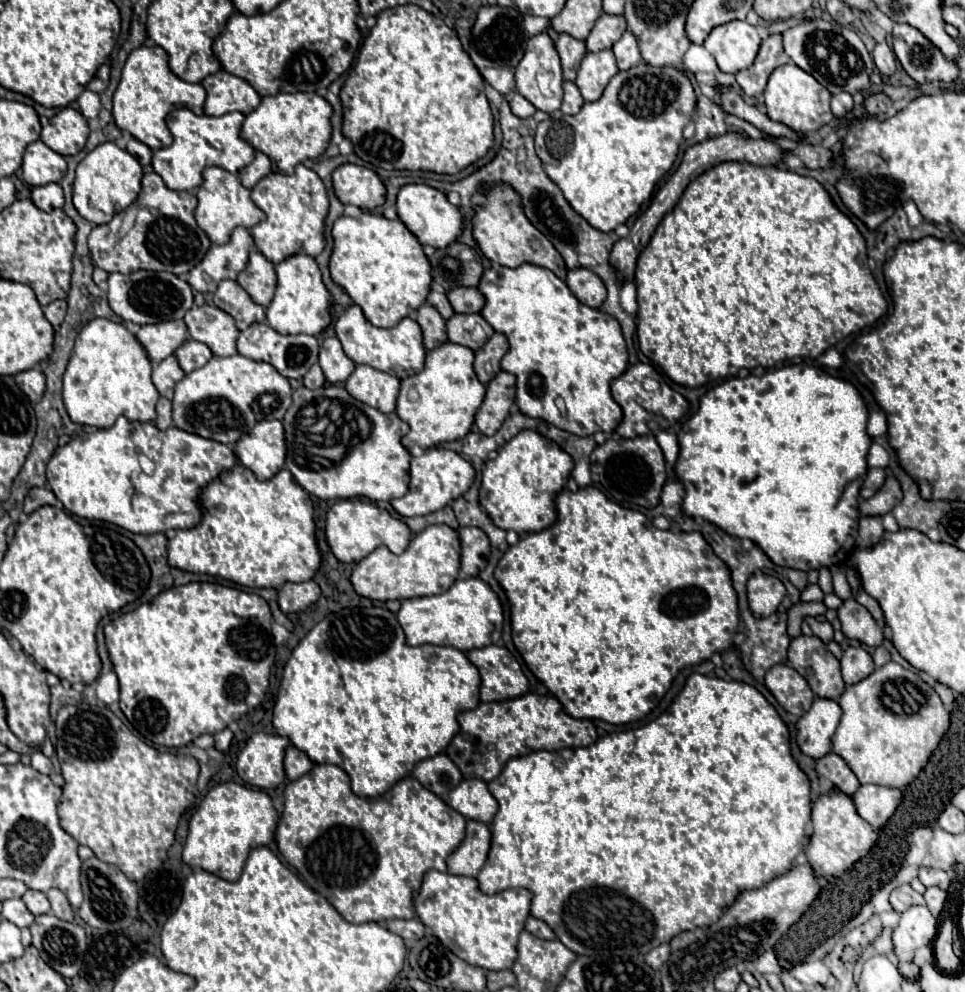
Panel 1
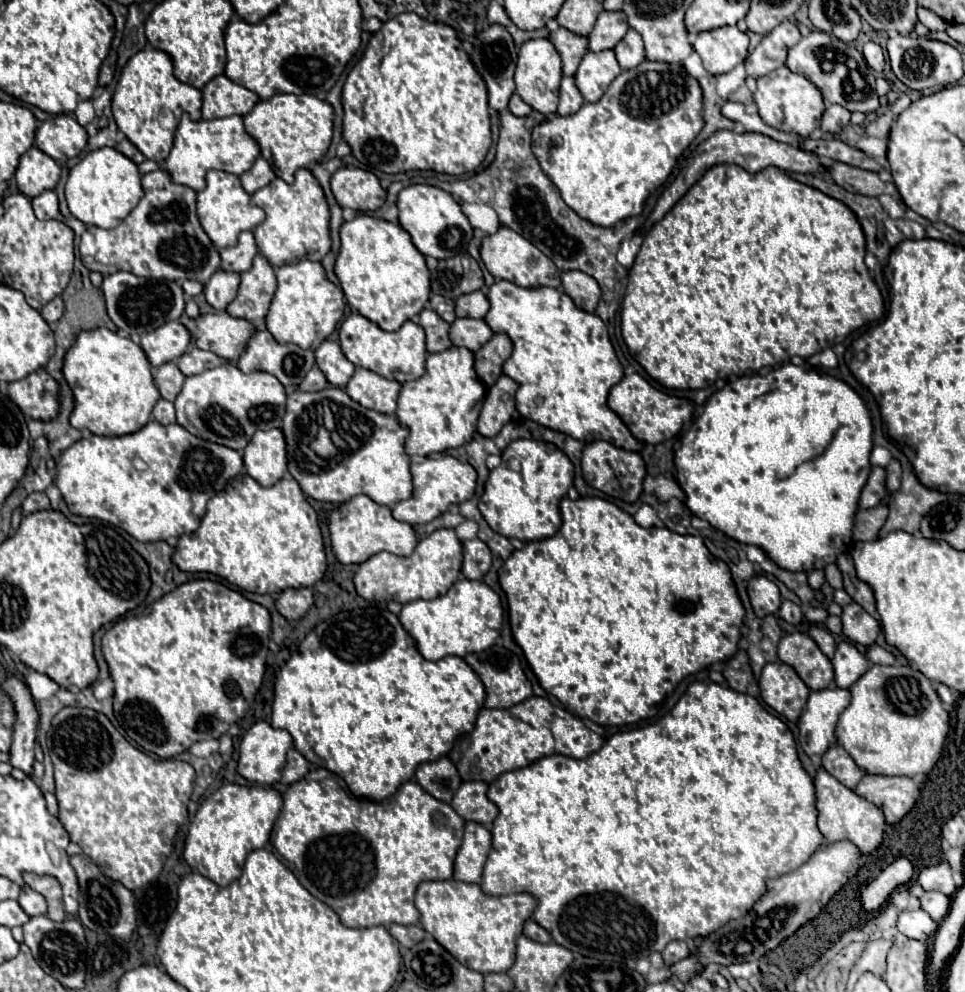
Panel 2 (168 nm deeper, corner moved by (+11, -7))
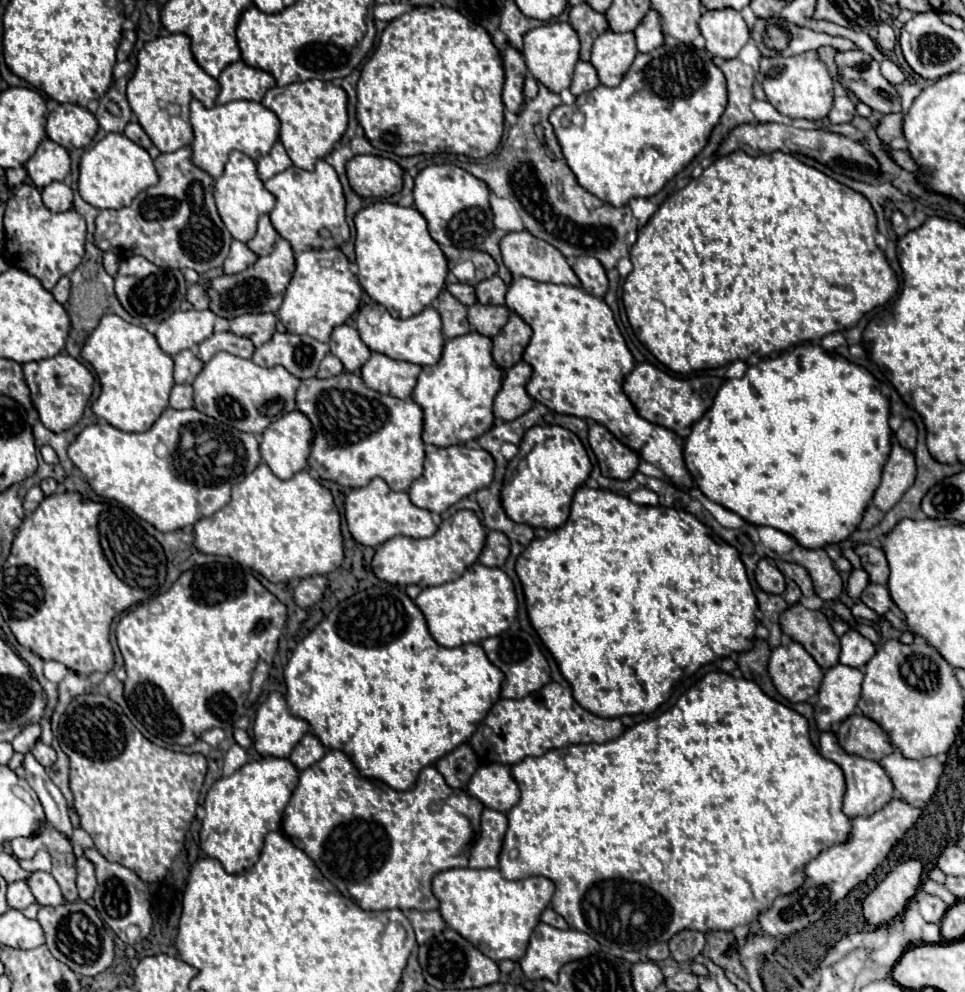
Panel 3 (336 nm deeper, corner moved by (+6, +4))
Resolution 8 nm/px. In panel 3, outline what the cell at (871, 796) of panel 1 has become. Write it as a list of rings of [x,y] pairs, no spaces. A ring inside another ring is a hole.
[[[894,750],[892,754],[884,756],[880,764],[892,778],[892,784],[898,794],[910,804],[918,806],[924,806],[932,798],[944,772],[944,764],[936,756],[912,760],[902,756],[900,750]]]

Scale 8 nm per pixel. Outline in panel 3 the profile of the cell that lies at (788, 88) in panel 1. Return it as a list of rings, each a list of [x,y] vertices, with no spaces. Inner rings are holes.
[[[814,50],[798,54],[798,56],[774,56],[760,58],[760,76],[764,76],[762,88],[766,92],[768,102],[784,116],[790,118],[806,118],[806,120],[824,120],[832,108],[834,100],[834,80],[826,68],[826,64],[818,58]]]

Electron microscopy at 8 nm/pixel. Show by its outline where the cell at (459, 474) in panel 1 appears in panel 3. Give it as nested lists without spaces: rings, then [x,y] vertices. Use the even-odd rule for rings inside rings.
[[[448,446],[448,448],[430,448],[426,452],[424,472],[412,484],[410,498],[416,506],[426,508],[430,512],[444,512],[458,500],[486,488],[494,478],[494,458],[486,450],[474,450],[466,446]]]

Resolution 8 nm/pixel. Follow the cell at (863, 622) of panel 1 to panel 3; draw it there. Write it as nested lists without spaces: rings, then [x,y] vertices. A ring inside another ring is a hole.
[[[868,584],[868,588],[862,592],[862,602],[878,614],[886,614],[894,606],[888,588],[882,584]]]

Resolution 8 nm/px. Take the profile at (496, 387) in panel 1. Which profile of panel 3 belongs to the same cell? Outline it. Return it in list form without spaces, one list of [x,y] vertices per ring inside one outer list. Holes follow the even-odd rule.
[[[518,362],[506,372],[500,392],[494,400],[494,416],[502,420],[516,420],[532,408],[532,398],[526,392],[526,384],[532,376],[532,366]]]

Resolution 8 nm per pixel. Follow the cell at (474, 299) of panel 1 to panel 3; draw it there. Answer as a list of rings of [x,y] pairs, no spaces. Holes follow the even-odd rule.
[[[492,276],[490,280],[482,280],[476,286],[476,296],[480,304],[504,304],[504,296],[506,296],[506,284],[502,282],[500,276]]]

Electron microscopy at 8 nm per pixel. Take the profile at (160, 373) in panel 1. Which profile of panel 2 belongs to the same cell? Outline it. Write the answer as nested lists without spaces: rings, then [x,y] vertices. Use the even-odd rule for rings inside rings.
[[[169,361],[169,363],[163,363],[161,367],[153,369],[153,381],[155,381],[155,387],[159,389],[159,395],[167,401],[173,401],[183,387],[185,375],[179,371],[179,367],[175,363]]]

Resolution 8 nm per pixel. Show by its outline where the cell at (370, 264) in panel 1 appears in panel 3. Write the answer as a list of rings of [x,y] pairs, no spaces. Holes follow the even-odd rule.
[[[376,202],[362,208],[356,218],[358,280],[372,300],[386,306],[396,318],[410,318],[428,308],[444,288],[448,260],[428,232],[426,218],[416,208]]]

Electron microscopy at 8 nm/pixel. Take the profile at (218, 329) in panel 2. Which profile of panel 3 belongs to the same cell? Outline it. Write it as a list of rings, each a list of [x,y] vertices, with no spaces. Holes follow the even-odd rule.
[[[248,314],[230,320],[230,332],[238,336],[248,336],[254,346],[262,346],[276,332],[276,314]]]

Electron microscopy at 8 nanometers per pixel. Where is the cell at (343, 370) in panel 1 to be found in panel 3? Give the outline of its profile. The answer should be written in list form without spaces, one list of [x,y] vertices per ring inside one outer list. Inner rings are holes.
[[[348,324],[334,328],[330,340],[330,352],[336,358],[340,358],[340,362],[348,372],[358,372],[372,356],[372,350],[362,342],[358,330]]]

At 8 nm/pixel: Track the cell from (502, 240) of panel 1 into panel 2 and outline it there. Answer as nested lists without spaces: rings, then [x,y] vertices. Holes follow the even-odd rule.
[[[499,227],[497,233],[485,235],[481,239],[479,255],[487,271],[495,279],[507,279],[511,283],[519,283],[521,287],[539,287],[539,285],[553,289],[561,287],[561,271],[555,267],[555,263],[549,257],[545,257],[535,245],[531,245],[525,237],[521,237],[509,227]]]

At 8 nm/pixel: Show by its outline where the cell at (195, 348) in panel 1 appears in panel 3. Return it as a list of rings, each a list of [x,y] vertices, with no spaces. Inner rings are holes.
[[[214,332],[208,340],[204,340],[196,348],[196,354],[200,356],[200,360],[208,362],[216,352],[222,352],[222,350],[240,358],[250,358],[254,354],[254,344],[250,338],[236,336],[232,332]]]

